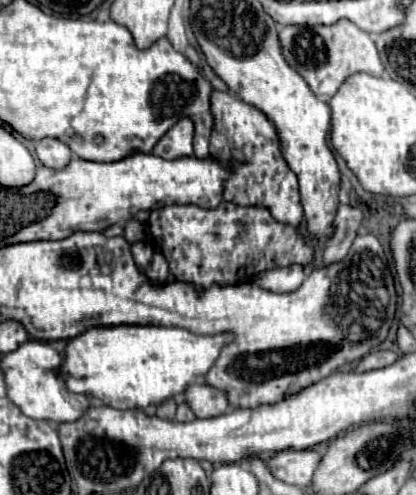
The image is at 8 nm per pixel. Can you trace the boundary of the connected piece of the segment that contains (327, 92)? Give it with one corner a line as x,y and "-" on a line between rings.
344,18
332,26
284,26
278,38
282,42
286,62
290,62
290,66
302,74
310,90
320,98
332,96
340,84
356,72
366,72
372,76
380,76
384,72
370,34

